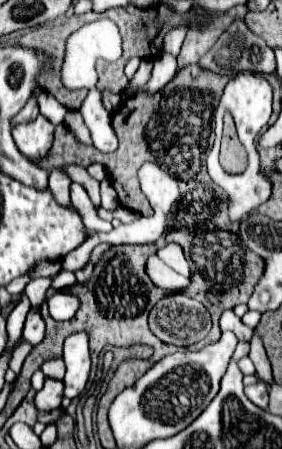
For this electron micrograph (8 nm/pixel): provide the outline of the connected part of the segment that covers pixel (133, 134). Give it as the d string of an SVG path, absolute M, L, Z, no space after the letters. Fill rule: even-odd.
M186 66L176 72L176 76L166 84L166 90L160 90L156 94L136 94L134 96L134 110L118 110L112 116L112 128L118 136L118 150L112 154L102 154L94 146L84 146L80 142L74 142L74 132L68 126L56 128L54 146L50 148L48 156L42 160L36 160L44 170L60 168L64 164L104 164L108 168L112 186L118 194L118 202L134 212L140 214L152 214L152 208L146 200L146 196L140 192L138 186L138 168L144 162L156 162L160 166L166 166L168 170L176 170L178 176L182 176L182 158L204 158L208 150L208 138L212 132L212 118L208 112L212 112L222 96L228 76L208 74L208 70L200 70L198 66Z

